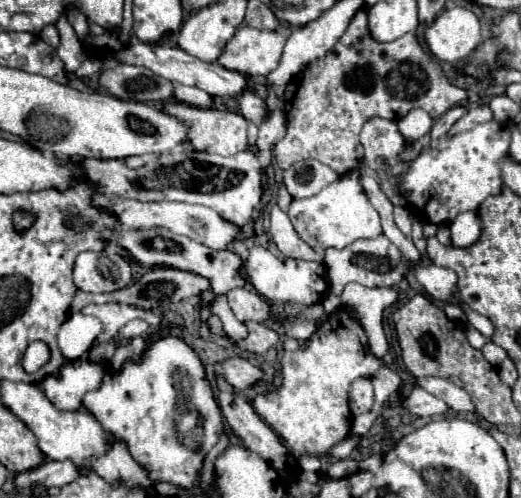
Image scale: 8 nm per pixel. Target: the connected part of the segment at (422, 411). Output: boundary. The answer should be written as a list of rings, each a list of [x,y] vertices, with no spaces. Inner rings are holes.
[[[414,387],[412,393],[404,399],[404,409],[418,417],[430,417],[430,415],[442,415],[448,407],[442,399],[430,395],[422,387]]]

